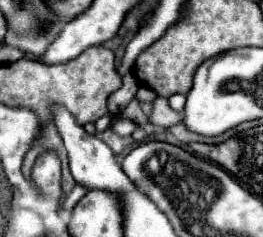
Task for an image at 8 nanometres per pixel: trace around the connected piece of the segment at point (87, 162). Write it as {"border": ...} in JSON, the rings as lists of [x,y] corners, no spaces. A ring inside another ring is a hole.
{"border":[[[52,105],[52,119],[58,129],[58,135],[64,141],[64,147],[68,151],[68,161],[70,161],[70,171],[74,179],[88,189],[108,189],[112,193],[118,193],[124,197],[124,183],[130,183],[126,173],[122,173],[122,167],[116,163],[112,149],[104,141],[100,141],[96,135],[88,135],[82,125],[76,123],[74,117],[70,117],[70,111],[62,105]]]}

